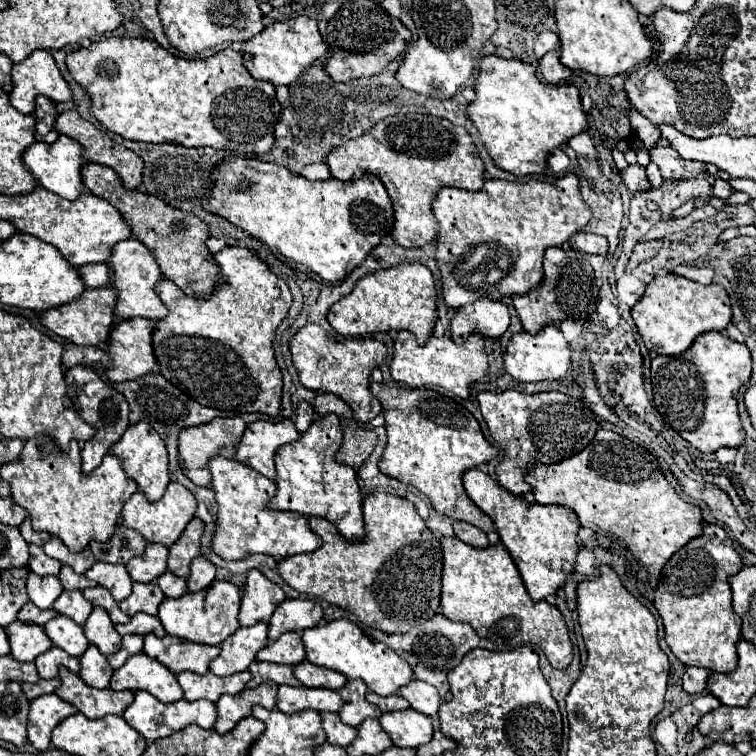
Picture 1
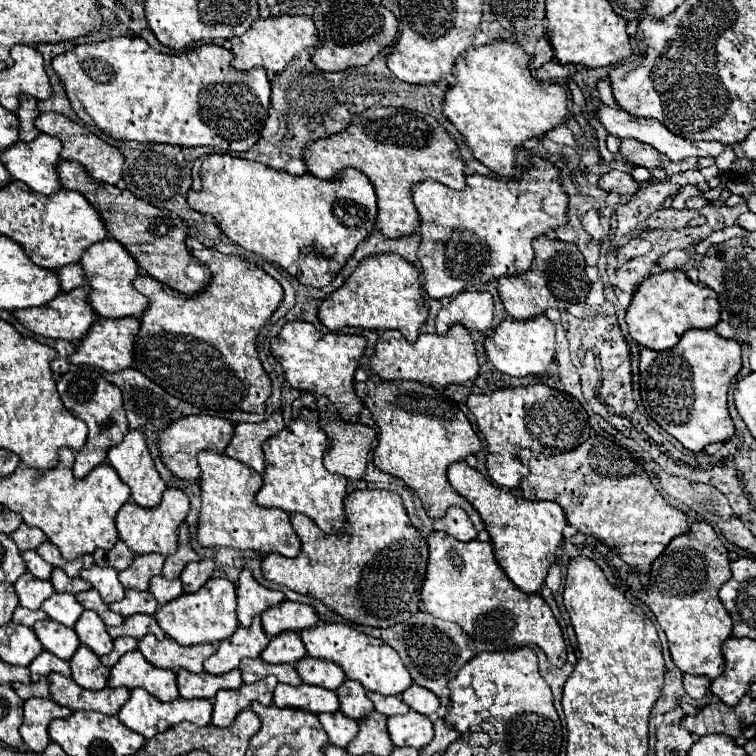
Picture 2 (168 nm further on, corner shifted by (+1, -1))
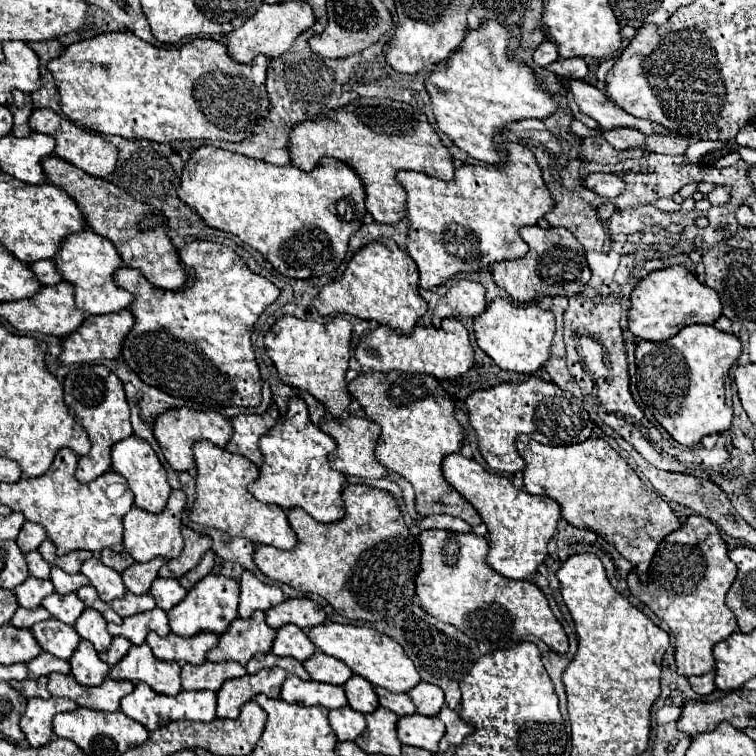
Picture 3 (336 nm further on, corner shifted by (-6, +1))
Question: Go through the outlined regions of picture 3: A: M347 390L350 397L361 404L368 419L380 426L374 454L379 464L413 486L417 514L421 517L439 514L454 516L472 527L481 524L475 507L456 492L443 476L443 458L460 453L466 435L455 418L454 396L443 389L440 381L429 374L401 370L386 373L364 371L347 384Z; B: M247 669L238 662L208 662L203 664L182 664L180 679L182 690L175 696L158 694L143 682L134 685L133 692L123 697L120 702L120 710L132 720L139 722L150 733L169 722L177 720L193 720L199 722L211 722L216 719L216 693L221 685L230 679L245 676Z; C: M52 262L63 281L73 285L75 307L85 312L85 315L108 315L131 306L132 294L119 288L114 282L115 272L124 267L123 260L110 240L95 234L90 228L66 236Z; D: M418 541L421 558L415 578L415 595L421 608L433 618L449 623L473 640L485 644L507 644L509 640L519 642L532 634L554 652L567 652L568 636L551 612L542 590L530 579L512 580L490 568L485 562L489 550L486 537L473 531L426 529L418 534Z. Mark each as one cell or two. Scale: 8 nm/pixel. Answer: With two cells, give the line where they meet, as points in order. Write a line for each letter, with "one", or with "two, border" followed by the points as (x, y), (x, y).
A: one
B: two, border (182, 689), (211, 689), (215, 693)
C: one
D: one

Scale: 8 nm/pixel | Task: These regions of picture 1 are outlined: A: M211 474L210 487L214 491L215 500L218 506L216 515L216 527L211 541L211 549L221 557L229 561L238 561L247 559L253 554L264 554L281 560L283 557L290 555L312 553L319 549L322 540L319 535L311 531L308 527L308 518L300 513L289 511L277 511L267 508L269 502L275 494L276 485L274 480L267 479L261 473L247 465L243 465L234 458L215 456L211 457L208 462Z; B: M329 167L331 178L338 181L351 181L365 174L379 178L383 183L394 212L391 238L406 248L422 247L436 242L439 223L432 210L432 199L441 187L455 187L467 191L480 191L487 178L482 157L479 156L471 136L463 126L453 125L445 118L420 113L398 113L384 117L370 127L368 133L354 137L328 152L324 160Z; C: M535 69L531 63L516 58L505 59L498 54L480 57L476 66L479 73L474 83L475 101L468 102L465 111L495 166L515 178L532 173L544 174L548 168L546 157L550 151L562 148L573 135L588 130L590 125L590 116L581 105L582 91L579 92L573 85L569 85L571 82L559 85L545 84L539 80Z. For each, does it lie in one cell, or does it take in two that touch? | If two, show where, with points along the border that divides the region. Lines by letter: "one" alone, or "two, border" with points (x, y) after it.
A: one
B: one
C: one

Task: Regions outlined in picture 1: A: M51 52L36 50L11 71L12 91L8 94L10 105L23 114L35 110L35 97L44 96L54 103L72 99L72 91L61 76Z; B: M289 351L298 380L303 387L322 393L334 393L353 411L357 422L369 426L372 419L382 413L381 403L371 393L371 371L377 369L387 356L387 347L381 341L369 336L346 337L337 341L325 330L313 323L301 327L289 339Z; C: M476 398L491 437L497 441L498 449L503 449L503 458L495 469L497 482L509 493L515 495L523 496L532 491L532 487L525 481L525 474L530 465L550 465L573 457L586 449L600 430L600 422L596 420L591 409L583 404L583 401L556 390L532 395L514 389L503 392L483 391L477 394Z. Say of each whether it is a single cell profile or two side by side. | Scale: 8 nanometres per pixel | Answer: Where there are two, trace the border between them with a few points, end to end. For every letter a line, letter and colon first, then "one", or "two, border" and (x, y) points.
A: one
B: one
C: one

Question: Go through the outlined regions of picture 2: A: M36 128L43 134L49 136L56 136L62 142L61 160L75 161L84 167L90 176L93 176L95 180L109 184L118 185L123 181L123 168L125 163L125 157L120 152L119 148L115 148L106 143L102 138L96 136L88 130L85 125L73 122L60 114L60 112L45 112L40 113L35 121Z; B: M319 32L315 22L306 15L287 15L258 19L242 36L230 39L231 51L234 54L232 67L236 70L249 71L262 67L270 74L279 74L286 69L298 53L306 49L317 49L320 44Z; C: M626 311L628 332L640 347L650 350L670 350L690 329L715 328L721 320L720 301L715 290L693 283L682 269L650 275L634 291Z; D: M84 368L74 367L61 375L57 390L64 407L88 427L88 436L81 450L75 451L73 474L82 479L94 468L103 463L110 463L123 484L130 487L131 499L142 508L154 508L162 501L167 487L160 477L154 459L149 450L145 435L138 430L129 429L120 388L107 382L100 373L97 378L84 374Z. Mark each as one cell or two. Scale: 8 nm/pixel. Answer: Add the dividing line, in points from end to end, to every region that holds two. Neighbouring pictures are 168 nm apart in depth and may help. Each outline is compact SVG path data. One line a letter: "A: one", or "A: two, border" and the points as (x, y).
A: one
B: one
C: one
D: two, border (129, 429), (121, 441), (106, 453), (107, 462)

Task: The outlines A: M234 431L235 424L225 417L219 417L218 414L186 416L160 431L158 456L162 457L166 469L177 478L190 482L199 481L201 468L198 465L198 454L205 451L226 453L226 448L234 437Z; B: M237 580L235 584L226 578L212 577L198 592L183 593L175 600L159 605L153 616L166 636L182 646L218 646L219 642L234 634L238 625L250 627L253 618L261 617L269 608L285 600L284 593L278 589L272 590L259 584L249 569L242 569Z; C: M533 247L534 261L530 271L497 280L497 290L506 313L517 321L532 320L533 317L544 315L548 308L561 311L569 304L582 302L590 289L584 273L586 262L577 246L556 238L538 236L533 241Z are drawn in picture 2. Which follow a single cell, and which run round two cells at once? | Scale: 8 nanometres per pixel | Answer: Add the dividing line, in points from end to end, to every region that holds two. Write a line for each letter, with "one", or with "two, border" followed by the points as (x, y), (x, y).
A: one
B: two, border (236, 584), (235, 614), (239, 624)
C: one

